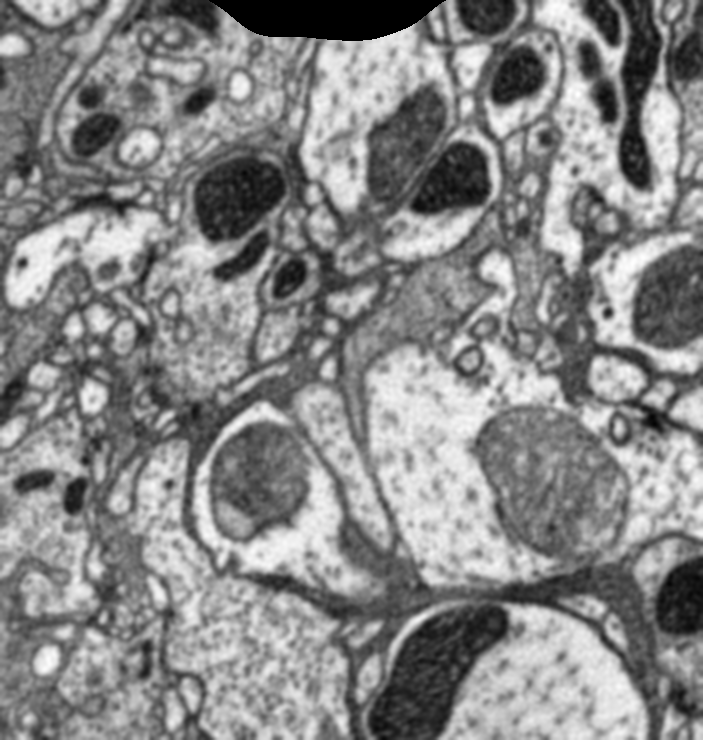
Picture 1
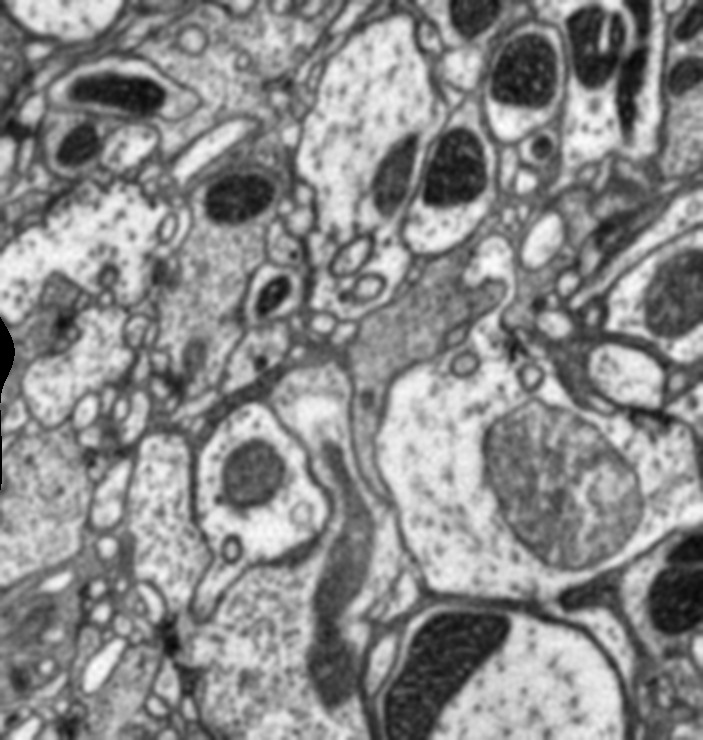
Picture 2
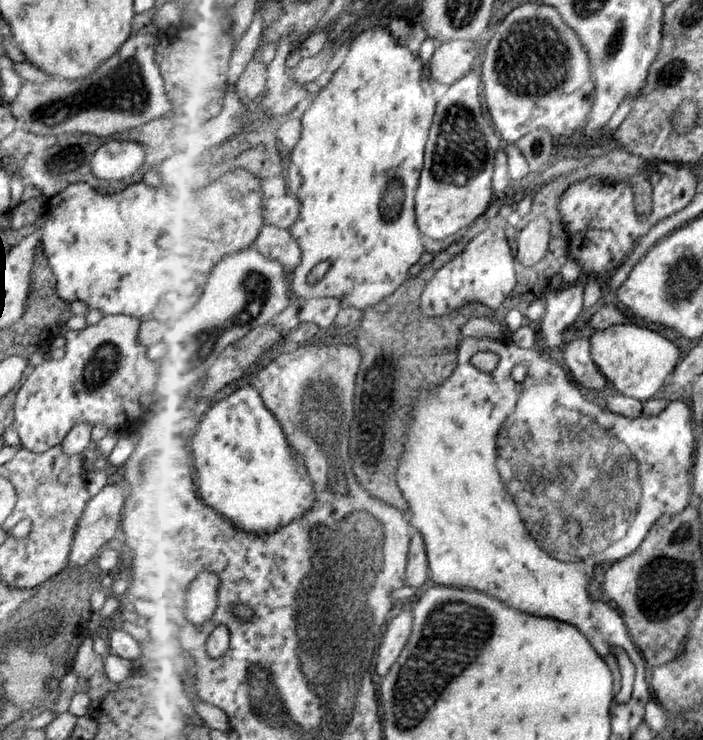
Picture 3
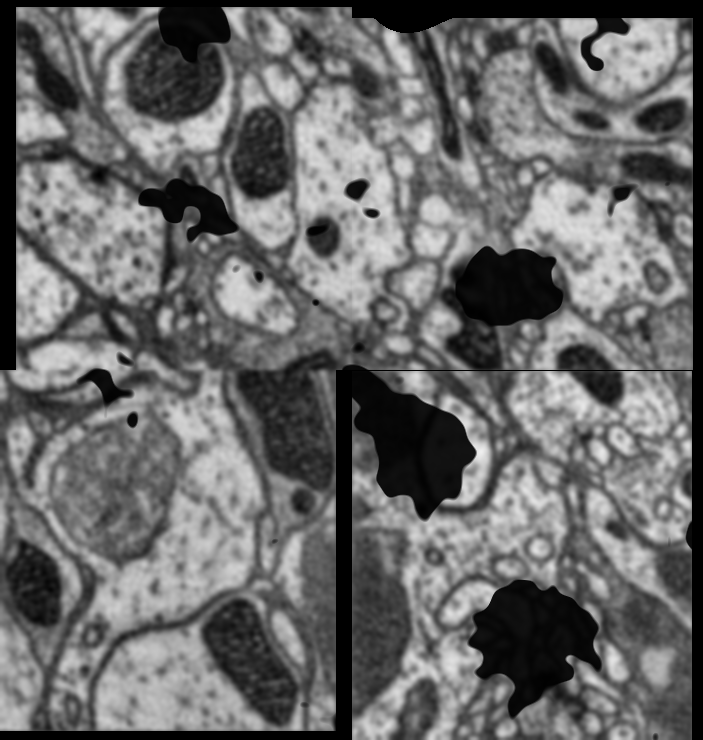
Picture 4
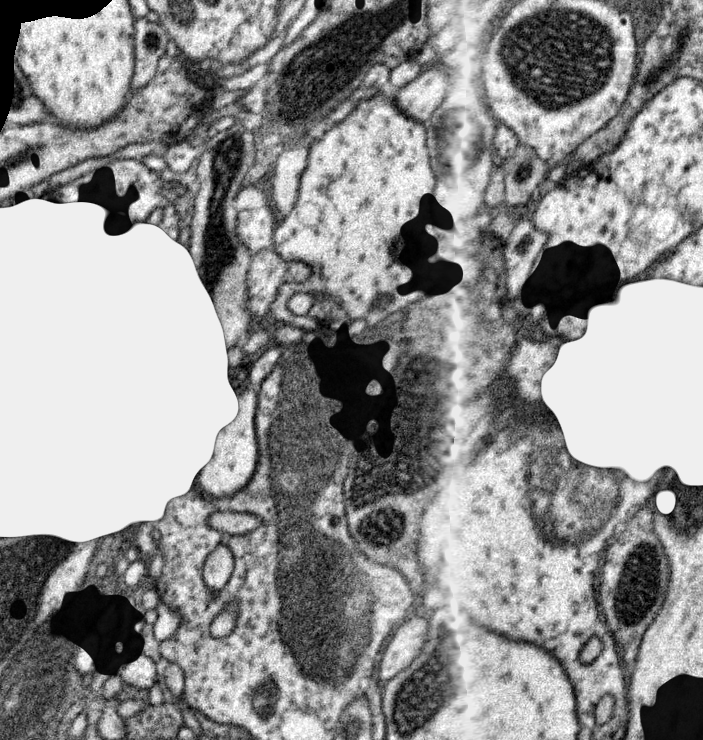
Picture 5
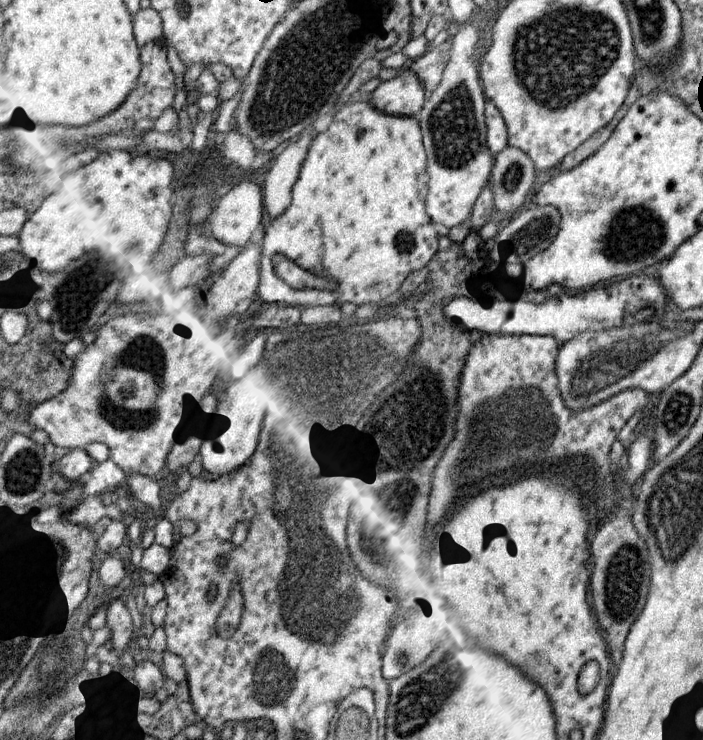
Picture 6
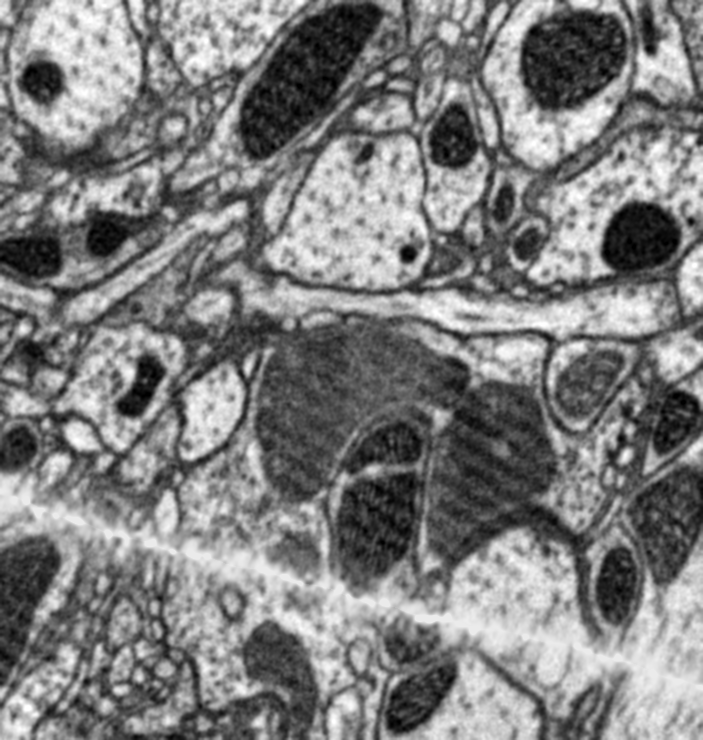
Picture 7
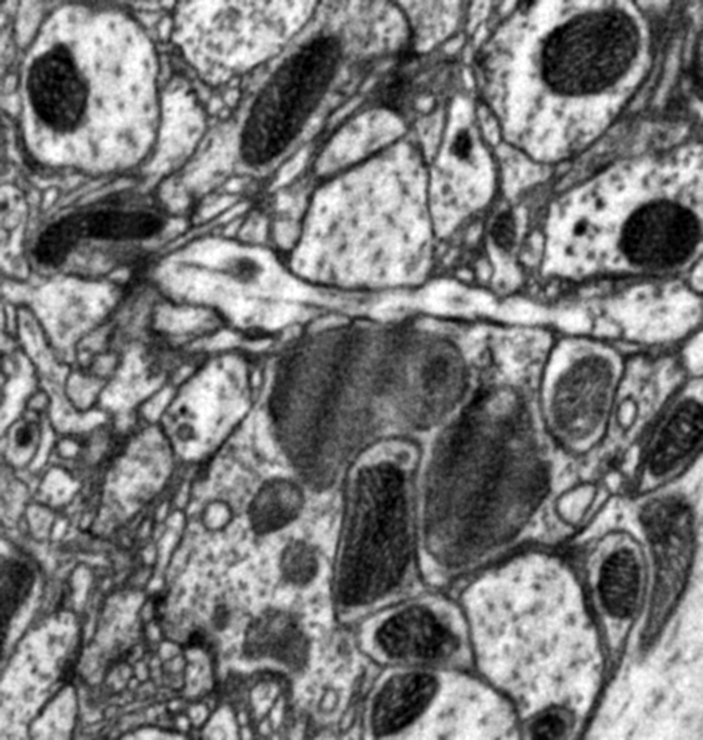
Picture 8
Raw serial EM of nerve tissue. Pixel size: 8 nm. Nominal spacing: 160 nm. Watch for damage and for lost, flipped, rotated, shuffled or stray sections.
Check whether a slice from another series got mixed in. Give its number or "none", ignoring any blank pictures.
none

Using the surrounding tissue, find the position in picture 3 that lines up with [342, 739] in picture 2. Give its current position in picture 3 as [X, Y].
[343, 728]

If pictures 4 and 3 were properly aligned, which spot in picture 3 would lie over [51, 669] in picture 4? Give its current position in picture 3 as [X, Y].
[636, 667]

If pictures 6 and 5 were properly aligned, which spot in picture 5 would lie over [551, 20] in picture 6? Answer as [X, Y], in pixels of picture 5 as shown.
[557, 21]

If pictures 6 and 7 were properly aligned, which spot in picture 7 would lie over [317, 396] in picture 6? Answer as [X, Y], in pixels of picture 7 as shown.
[317, 401]

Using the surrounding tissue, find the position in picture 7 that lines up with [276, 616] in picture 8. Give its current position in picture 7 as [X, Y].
[283, 617]

